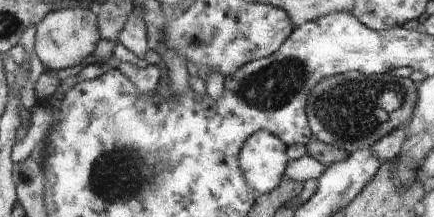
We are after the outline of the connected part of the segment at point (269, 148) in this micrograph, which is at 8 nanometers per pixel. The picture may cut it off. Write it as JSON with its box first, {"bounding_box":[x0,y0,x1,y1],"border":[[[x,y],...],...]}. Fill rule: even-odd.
{"bounding_box":[238,130,288,195],"border":[[[267,130],[255,132],[246,139],[238,163],[249,189],[263,195],[281,183],[288,162],[287,148],[280,134]]]}

